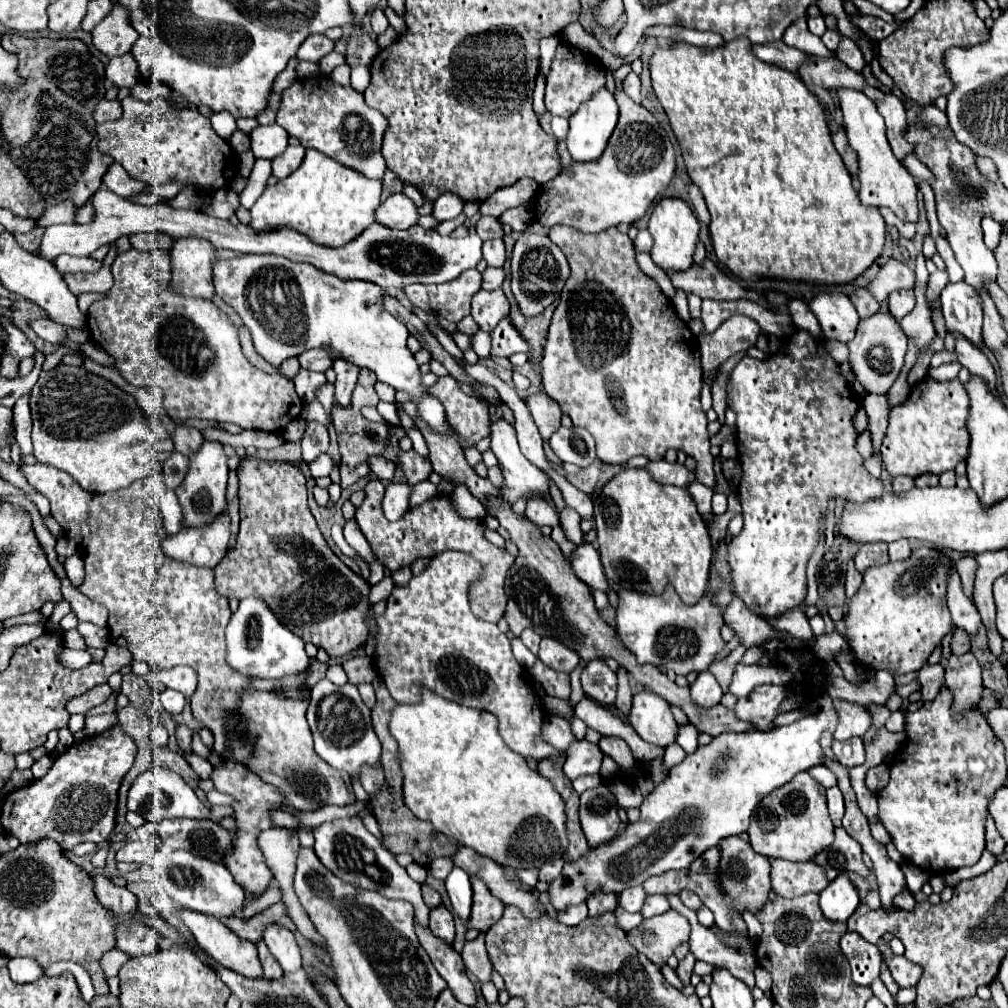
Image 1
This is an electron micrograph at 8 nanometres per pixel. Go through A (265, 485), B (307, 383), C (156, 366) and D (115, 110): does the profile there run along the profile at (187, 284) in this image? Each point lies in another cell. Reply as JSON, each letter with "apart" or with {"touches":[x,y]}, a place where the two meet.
{"A":"apart","B":"apart","C":{"touches":[178,288]},"D":"apart"}

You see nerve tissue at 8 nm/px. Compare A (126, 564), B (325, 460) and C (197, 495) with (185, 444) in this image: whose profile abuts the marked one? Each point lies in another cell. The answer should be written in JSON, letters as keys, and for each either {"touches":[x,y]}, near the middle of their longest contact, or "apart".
{"A":"apart","B":"apart","C":{"touches":[197,448]}}

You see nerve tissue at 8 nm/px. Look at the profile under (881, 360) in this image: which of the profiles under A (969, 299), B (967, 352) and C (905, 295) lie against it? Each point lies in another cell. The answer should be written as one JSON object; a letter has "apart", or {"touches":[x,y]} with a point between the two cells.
{"A":"apart","B":"apart","C":{"touches":[893,316]}}

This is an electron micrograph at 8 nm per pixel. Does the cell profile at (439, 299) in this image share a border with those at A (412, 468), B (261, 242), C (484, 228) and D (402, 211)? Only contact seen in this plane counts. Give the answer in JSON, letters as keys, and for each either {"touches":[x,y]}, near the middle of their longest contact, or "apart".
{"A":"apart","B":{"touches":[439,283]},"C":"apart","D":"apart"}

